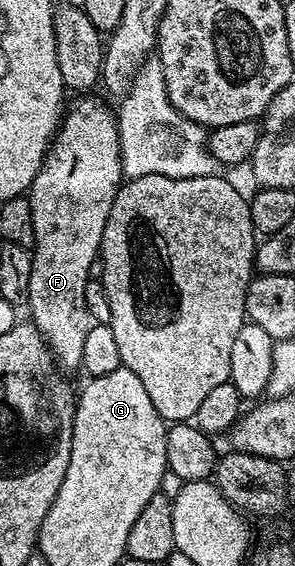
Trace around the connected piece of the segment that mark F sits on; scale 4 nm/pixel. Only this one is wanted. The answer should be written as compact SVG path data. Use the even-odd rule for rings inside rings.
M79 97L75 104L66 108L65 114L62 116L59 129L55 133L51 146L47 148L47 155L43 158L41 169L37 173L37 177L31 183L29 198L31 208L33 209L33 237L35 238L35 246L31 251L31 272L29 273L29 297L26 306L31 307L30 322L35 324L35 328L43 334L43 340L47 342L47 348L51 350L51 355L55 362L59 364L64 372L79 371L83 365L83 354L85 353L85 336L88 335L89 329L93 325L93 320L89 309L85 305L85 285L88 279L92 278L93 271L91 266L96 266L97 260L100 258L99 246L101 245L101 237L105 233L105 221L109 221L109 209L113 209L113 201L117 197L121 184L124 182L123 162L121 161L121 141L119 140L119 121L114 110L111 111L99 99L87 99L91 97Z

